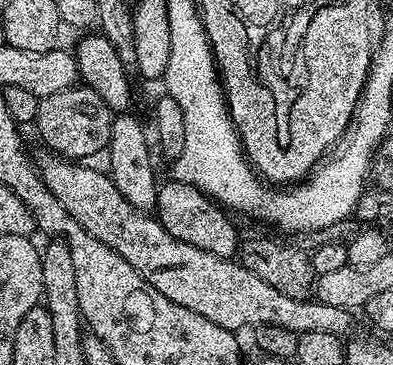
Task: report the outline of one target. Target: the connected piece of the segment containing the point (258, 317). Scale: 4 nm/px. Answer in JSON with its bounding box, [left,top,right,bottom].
[36,149,352,335]

